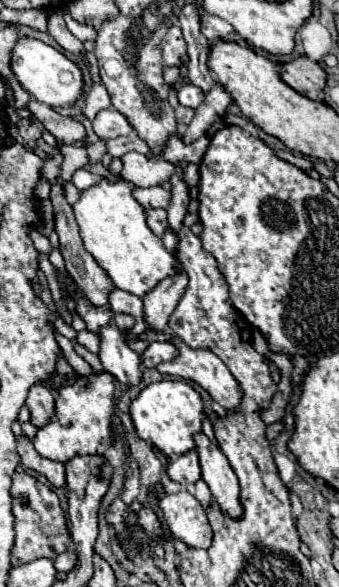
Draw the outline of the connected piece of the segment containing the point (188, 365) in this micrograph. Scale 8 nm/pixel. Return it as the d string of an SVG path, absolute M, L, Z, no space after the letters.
M172 337L170 343L178 349L178 355L168 361L168 363L162 363L160 365L160 373L168 373L168 375L174 375L174 377L180 377L184 381L192 381L196 385L200 385L204 391L210 393L210 397L220 403L224 409L236 409L240 405L240 399L242 399L242 391L238 387L238 381L232 377L232 373L228 371L228 367L212 353L212 351L206 351L206 349L192 349L188 347L186 343L182 343L182 339L178 337Z

